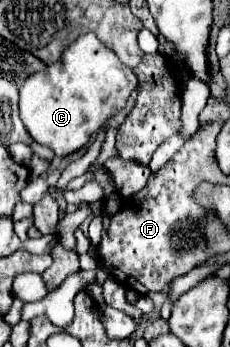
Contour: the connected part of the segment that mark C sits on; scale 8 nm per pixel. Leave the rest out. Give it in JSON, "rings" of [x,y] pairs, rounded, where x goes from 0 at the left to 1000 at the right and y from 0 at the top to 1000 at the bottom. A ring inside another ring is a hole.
{"rings":[[[413,95],[343,101],[274,153],[257,182],[222,182],[187,210],[143,210],[83,256],[83,337],[135,395],[239,435],[248,452],[300,447],[465,360],[596,256],[596,216],[457,135]]]}

